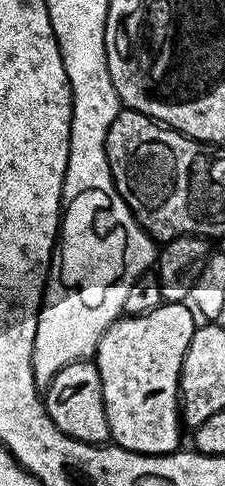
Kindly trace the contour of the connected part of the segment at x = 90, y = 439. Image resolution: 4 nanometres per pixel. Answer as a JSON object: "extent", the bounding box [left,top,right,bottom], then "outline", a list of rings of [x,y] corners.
{"extent":[45,359,111,446],"outline":[[[94,359],[74,360],[69,362],[69,366],[57,370],[53,382],[45,385],[45,403],[49,418],[53,418],[57,430],[61,430],[69,438],[100,446],[111,440],[109,422],[105,414],[101,374]]]}

